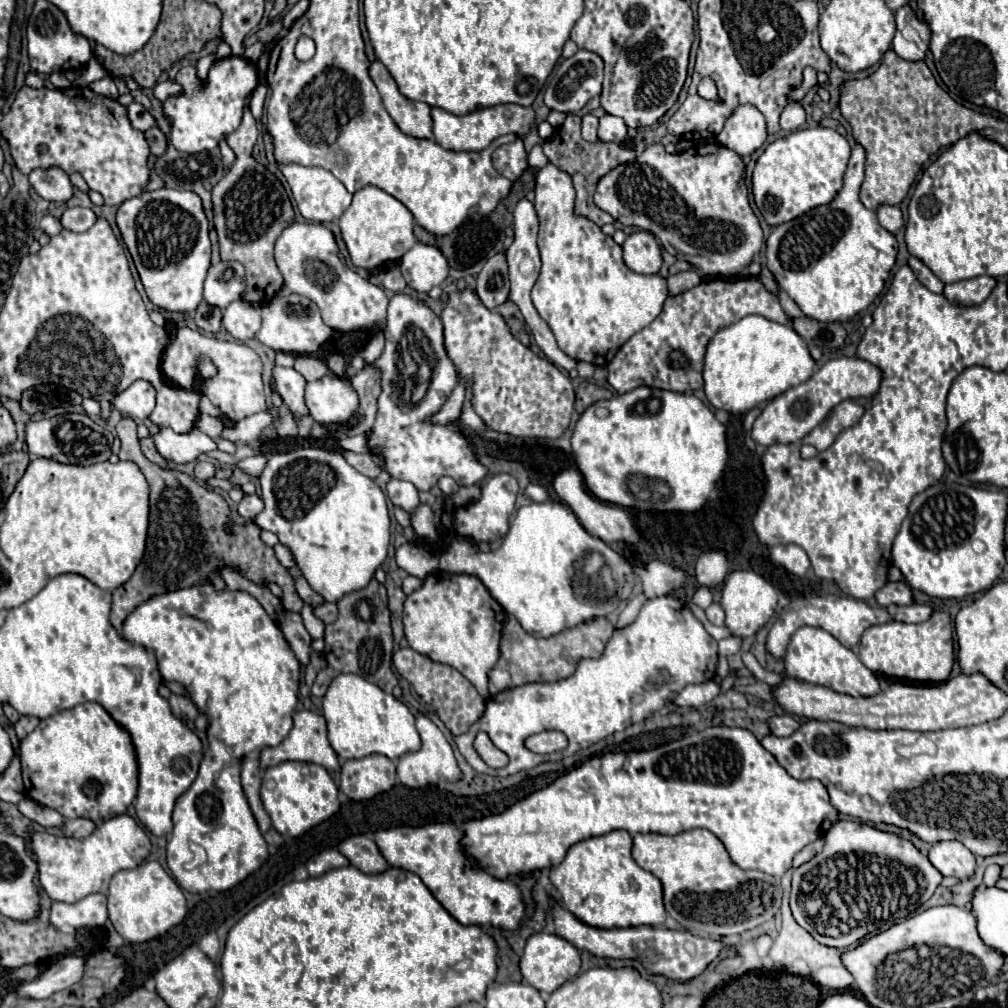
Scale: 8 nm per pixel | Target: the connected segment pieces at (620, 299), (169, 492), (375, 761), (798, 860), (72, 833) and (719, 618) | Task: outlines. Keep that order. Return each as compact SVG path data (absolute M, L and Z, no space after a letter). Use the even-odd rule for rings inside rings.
M546 164L536 176L536 212L540 220L538 248L540 248L540 274L532 288L532 302L540 318L554 332L558 346L574 360L590 362L596 366L608 364L616 350L632 338L640 328L646 328L662 310L664 300L668 298L666 278L660 274L636 274L622 260L622 248L604 234L592 220L574 214L574 186L568 172L560 172L554 164Z
M126 416L116 424L118 438L122 440L118 456L120 460L126 458L136 462L150 484L150 526L142 562L136 566L130 580L112 592L112 626L120 632L126 616L142 602L164 592L212 582L212 578L218 576L224 566L234 568L262 588L268 584L278 584L284 592L284 608L290 612L300 612L304 604L296 594L294 580L290 578L290 572L276 560L274 550L260 540L260 528L252 522L246 522L244 526L232 522L228 502L218 492L198 484L186 472L176 468L166 470L158 464L152 464L140 450L136 428L138 424Z
M380 754L346 760L340 768L340 790L350 800L370 800L396 782L396 764Z
M820 838L820 840L814 840L812 844L808 844L808 846L804 846L798 854L796 854L796 858L794 858L794 868L798 868L798 866L802 866L804 862L808 862L810 858L814 858L820 850L822 850L822 846L824 846L824 838Z
M76 818L76 820L66 820L62 830L66 836L70 838L84 838L84 836L90 836L94 832L96 824L88 818Z
M710 604L706 610L706 618L716 624L716 626L724 626L724 610L720 608L720 604Z

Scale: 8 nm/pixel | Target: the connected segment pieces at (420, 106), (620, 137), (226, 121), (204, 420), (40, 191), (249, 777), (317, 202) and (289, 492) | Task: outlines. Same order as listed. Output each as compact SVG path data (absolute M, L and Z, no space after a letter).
M374 60L368 68L372 82L376 84L384 108L396 122L396 126L414 138L432 138L432 118L430 118L430 106L424 102L416 102L400 94L392 74L386 70L386 66L380 60Z
M604 114L598 126L598 138L604 142L624 142L626 138L626 124L618 116Z
M230 56L224 60L214 62L208 74L206 88L200 86L196 78L196 68L194 66L184 66L180 68L176 82L184 86L184 94L178 98L166 98L164 100L164 112L172 120L172 134L170 142L188 154L194 152L204 152L210 148L216 148L222 136L228 136L234 132L240 122L242 122L242 108L248 104L248 96L254 92L258 84L256 68L252 62L240 58L240 56Z
M200 414L200 416L196 418L196 424L194 424L194 426L200 428L204 434L208 434L208 436L212 436L212 438L218 438L220 432L224 430L224 422L222 422L220 418L208 416L208 414Z
M36 168L32 174L28 174L28 180L36 194L48 202L66 202L72 198L74 186L70 184L70 178L60 168Z
M244 756L242 760L242 766L240 766L240 776L242 776L242 788L244 788L244 794L248 798L248 804L250 804L250 810L258 822L258 828L260 832L266 832L270 828L270 818L260 802L260 770L258 770L258 760L252 762L248 756Z
M264 134L264 144L266 144L266 156L268 156L268 160L272 164L276 164L282 170L282 174L286 176L286 180L290 184L290 190L294 194L296 206L298 206L300 214L306 220L310 220L310 222L332 222L332 220L338 220L342 216L342 212L352 202L352 194L348 194L348 190L344 188L344 184L332 172L328 172L324 168L318 168L318 166L300 166L300 164L282 166L272 156L272 142L270 142L268 134Z
M298 448L270 456L264 472L260 474L260 486L266 506L254 522L262 530L278 536L280 544L292 552L292 558L310 588L320 594L324 602L338 602L344 594L360 590L372 580L376 568L386 560L390 542L386 496L372 478L354 470L340 452L330 452L324 448Z

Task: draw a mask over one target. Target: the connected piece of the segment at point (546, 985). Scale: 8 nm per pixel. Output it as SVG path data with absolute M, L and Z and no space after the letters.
M546 932L532 934L526 940L524 954L520 958L520 974L522 974L524 982L532 984L536 990L550 994L558 986L562 986L566 980L574 978L578 972L580 972L580 954L568 940L564 940L556 934L546 934Z

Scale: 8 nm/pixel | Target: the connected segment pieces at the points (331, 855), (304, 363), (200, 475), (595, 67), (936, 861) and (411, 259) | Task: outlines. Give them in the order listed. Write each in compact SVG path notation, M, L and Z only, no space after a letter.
M334 848L330 850L322 850L320 854L312 856L308 862L306 862L306 870L308 870L308 876L320 876L332 868L342 868L342 866L350 866L350 862Z
M296 356L294 370L298 370L308 382L312 382L312 380L322 378L328 372L328 366L322 360L312 358L312 356Z
M198 460L198 462L196 462L196 468L194 468L194 476L196 476L200 482L210 480L210 478L216 476L216 466L214 466L212 462L208 462L208 460Z
M578 50L572 58L560 60L560 64L556 66L550 84L546 86L544 92L544 104L550 110L558 110L558 112L566 112L566 114L576 114L580 108L586 106L586 102L600 94L602 88L602 70L604 70L604 62L600 56L596 56L594 52L588 50Z
M958 840L932 844L930 862L934 864L934 868L942 872L942 876L956 876L956 878L972 878L976 868L974 854Z
M416 242L400 260L400 270L408 286L416 292L430 292L432 286L440 286L448 276L448 262L444 254L430 244Z

